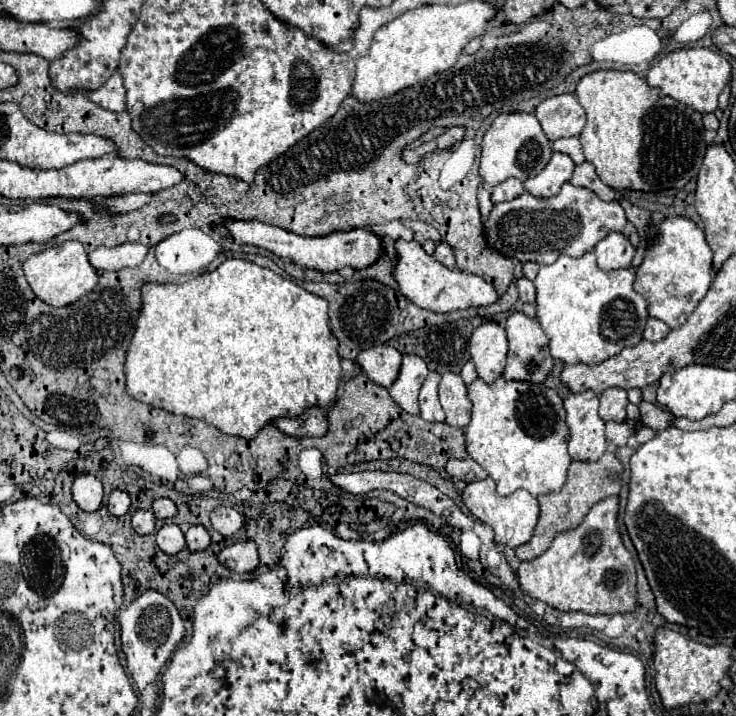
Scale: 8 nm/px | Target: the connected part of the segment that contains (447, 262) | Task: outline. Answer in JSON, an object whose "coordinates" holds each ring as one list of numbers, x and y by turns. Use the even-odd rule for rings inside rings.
{"coordinates":[[444,240,436,246,434,258,436,258,438,262,442,262,444,266,448,266,448,268,454,268,454,266,456,266,456,264,454,264,454,252,452,252,450,244,448,244,448,242,444,242]]}

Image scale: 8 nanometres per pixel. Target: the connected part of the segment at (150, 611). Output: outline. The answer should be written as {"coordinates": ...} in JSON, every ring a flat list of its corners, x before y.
{"coordinates":[[156,590,144,592,130,606,122,608,118,614,118,622,120,622,122,652,126,656,126,668,128,668,130,676,134,678,138,690,144,692,144,688,148,684,156,682,156,676,166,666,176,644,184,638,184,634,186,634,184,622,176,610,176,606,164,594,160,594]]}

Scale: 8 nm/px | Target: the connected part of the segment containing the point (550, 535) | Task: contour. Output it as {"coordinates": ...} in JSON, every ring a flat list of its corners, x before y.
{"coordinates":[[606,452,596,462,580,462,580,460,572,462,562,490,558,494,550,492,550,494,538,496,540,518,534,528,532,540,528,544,522,544,516,548,518,560,532,560,532,558,540,556,550,546,550,542,554,540,556,534,576,528,596,502,600,502,612,494,618,494,620,488,622,488,622,462,612,452]]}

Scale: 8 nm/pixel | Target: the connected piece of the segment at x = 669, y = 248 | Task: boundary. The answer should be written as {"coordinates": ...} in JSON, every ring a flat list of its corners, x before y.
{"coordinates":[[674,216,674,218,666,218,658,224,654,240,650,244,650,248,646,250,644,262,636,268,636,280,634,280,634,290,648,302,648,314,652,318,658,318,662,322,666,322,670,328,678,328,686,322,686,318,694,312,694,308,698,306,698,302,706,296,710,284,712,284,712,250,704,240,704,232,688,218,682,216]]}

